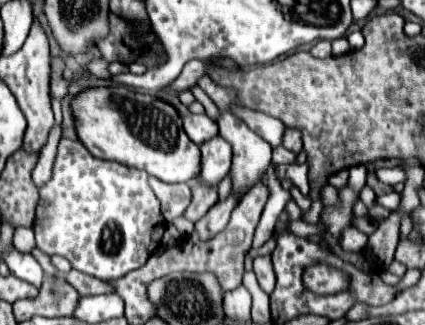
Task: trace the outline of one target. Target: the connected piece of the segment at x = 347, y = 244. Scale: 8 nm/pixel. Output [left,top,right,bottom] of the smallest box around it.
[340,226,368,252]

